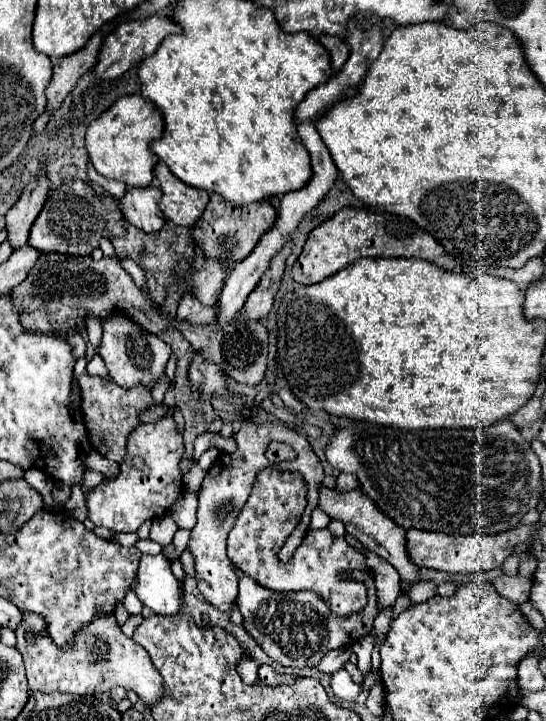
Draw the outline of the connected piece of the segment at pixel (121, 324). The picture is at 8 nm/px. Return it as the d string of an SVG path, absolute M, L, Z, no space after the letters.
M114 315L112 319L104 321L102 327L104 327L104 333L100 343L100 355L108 367L112 381L122 389L132 389L134 385L146 385L146 389L152 391L152 387L164 375L166 363L172 355L170 345L166 345L164 341L160 341L156 335L148 333L140 325L132 323L124 315Z

